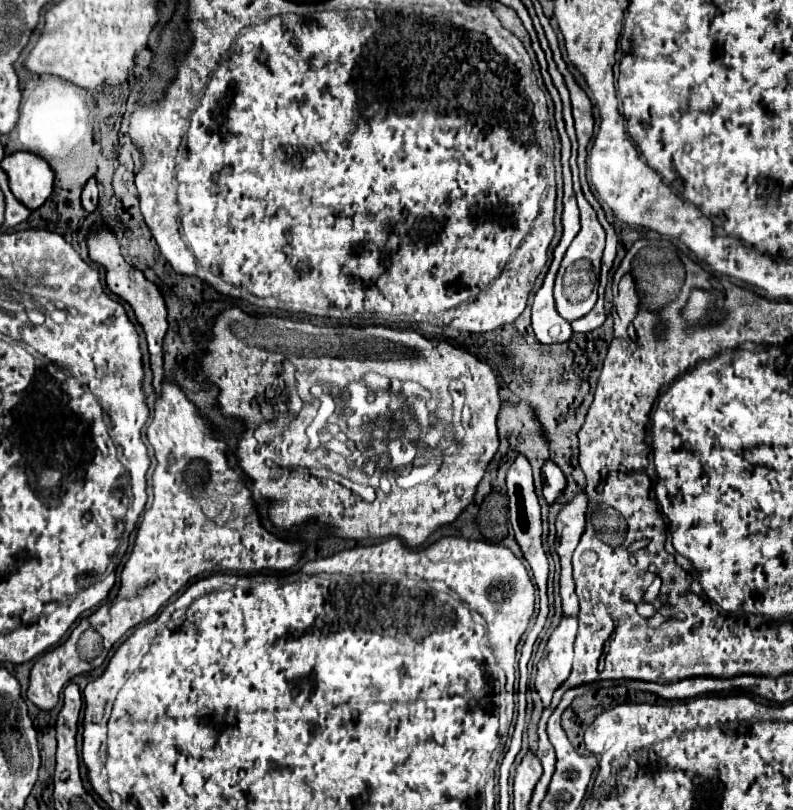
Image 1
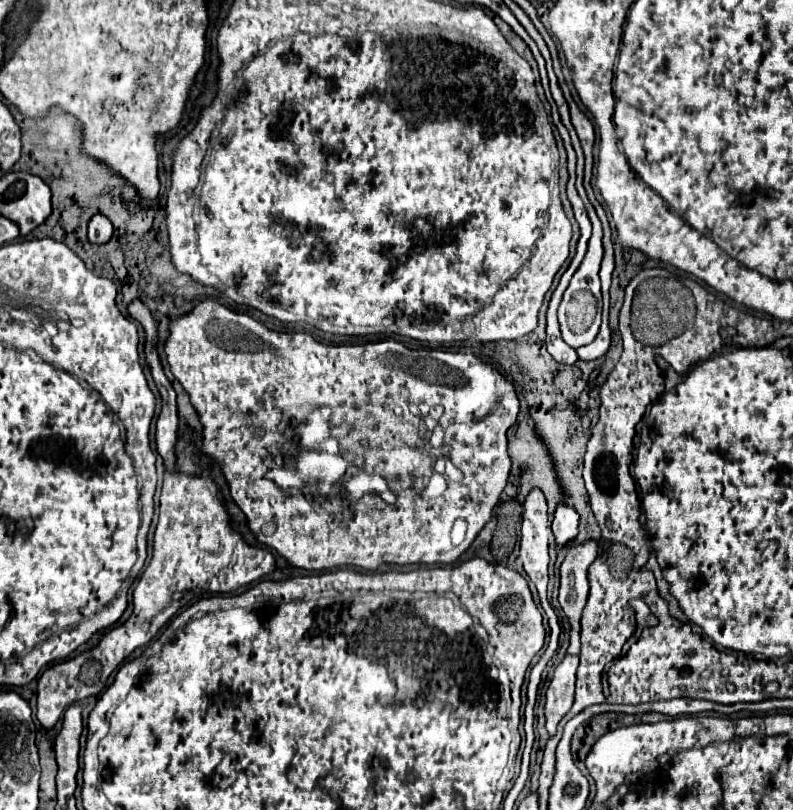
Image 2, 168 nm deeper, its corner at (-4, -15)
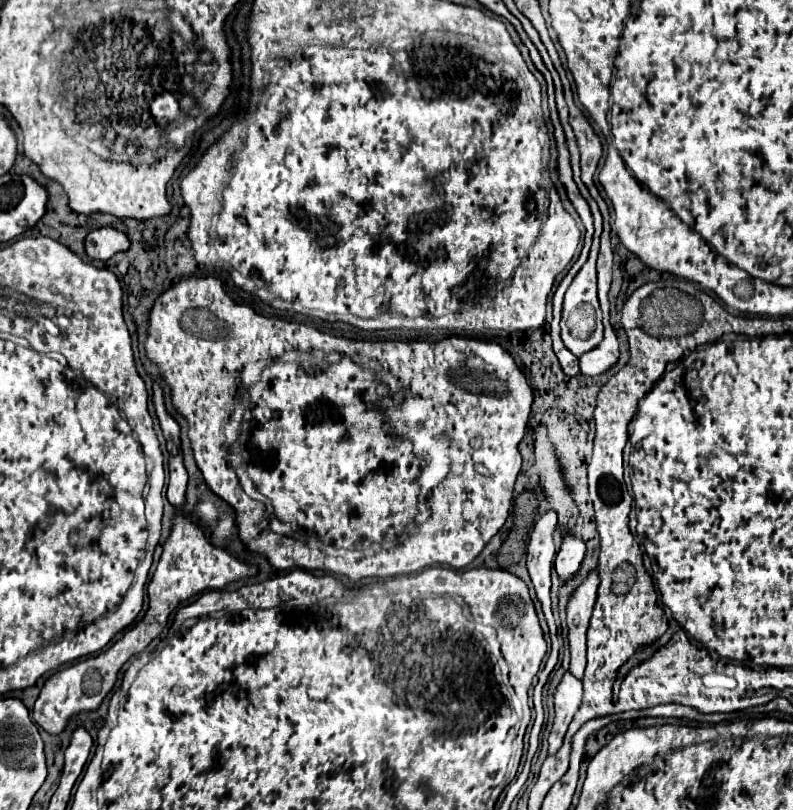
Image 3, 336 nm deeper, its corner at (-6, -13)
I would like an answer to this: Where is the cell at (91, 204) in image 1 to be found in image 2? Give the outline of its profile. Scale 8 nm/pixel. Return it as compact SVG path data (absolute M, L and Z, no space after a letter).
M94 215L94 219L90 219L90 223L88 223L88 241L92 245L108 243L112 239L112 233L114 233L114 227L106 217Z

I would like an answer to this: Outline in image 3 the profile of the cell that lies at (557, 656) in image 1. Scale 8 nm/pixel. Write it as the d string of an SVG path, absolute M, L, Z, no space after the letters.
M570 671L564 673L560 685L554 691L554 709L556 709L556 717L554 717L554 725L552 725L552 733L548 737L548 753L556 753L562 745L564 733L568 729L568 723L572 721L574 713L580 707L580 695L582 695L582 681L572 677Z

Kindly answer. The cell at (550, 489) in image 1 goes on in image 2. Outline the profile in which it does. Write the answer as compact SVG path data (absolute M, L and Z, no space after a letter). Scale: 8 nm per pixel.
M560 505L554 513L552 533L554 533L558 549L572 543L578 537L578 513L568 505Z

